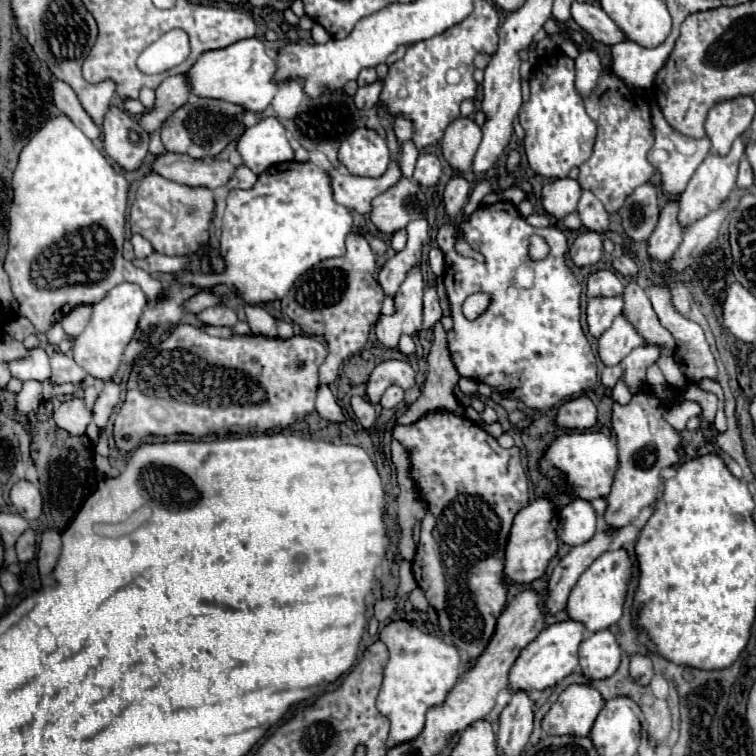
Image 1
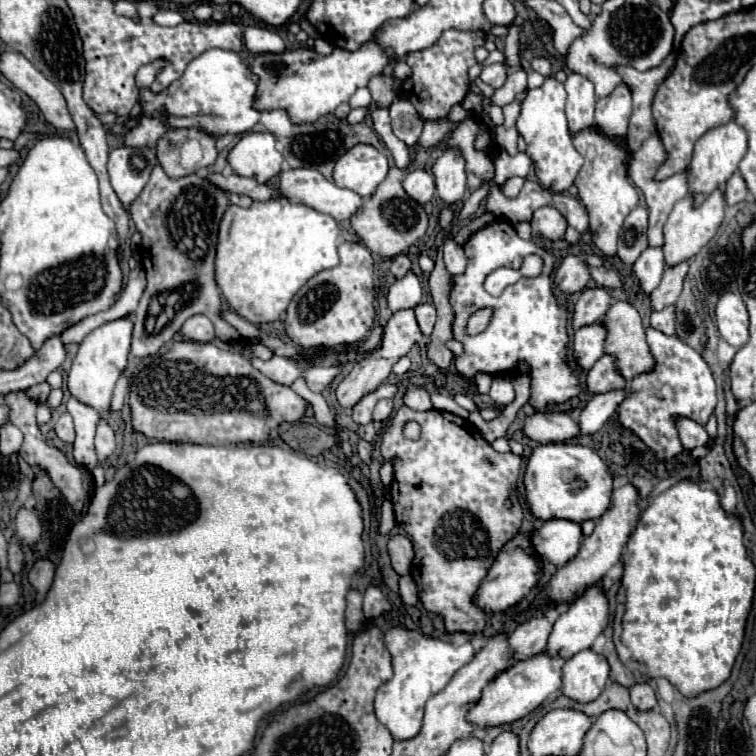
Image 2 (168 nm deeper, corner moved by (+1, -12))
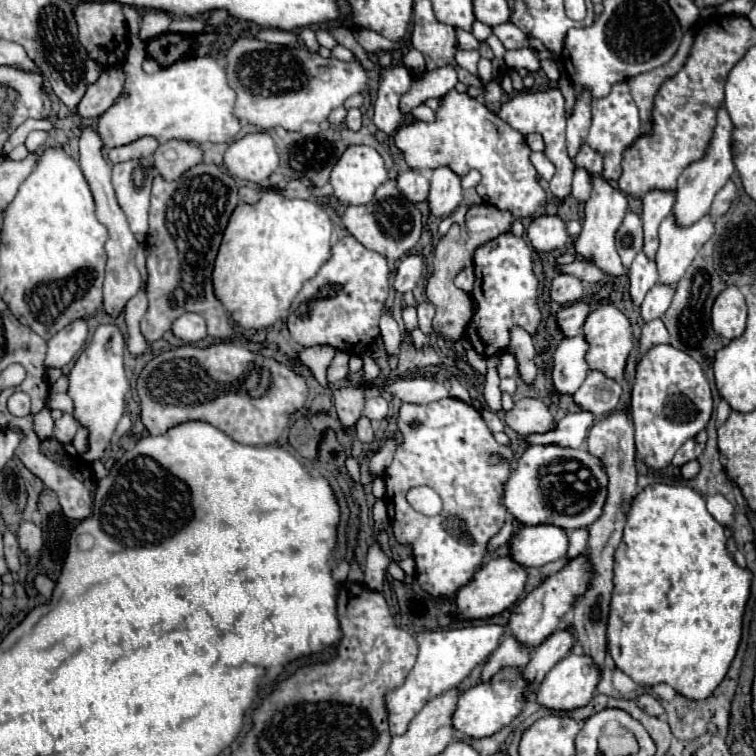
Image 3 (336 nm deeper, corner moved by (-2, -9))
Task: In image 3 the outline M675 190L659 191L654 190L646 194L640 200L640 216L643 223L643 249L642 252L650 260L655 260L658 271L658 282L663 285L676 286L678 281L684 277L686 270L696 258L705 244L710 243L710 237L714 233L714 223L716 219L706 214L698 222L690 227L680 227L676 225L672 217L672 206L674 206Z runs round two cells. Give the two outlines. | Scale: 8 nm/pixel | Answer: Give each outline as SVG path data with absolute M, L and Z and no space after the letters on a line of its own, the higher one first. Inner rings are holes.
M654 190L640 200L640 216L643 223L642 252L650 260L655 260L659 247L659 227L665 217L670 216L674 206L675 190Z
M672 214L665 217L659 227L659 247L655 253L655 264L658 271L658 282L663 285L676 286L678 281L684 277L686 270L692 264L692 260L696 258L696 254L700 252L705 244L710 243L710 237L714 233L714 223L716 219L706 214L698 222L690 225L690 227L680 227L676 225Z

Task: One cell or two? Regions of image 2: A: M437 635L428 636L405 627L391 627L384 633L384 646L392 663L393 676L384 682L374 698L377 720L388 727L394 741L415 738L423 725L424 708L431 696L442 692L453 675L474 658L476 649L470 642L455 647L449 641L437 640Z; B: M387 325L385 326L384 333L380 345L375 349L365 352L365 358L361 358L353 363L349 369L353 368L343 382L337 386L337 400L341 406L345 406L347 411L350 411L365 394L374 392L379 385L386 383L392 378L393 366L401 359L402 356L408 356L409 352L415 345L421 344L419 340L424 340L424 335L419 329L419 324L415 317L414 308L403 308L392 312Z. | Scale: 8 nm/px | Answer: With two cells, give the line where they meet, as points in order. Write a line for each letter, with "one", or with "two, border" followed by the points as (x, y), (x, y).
A: one
B: one

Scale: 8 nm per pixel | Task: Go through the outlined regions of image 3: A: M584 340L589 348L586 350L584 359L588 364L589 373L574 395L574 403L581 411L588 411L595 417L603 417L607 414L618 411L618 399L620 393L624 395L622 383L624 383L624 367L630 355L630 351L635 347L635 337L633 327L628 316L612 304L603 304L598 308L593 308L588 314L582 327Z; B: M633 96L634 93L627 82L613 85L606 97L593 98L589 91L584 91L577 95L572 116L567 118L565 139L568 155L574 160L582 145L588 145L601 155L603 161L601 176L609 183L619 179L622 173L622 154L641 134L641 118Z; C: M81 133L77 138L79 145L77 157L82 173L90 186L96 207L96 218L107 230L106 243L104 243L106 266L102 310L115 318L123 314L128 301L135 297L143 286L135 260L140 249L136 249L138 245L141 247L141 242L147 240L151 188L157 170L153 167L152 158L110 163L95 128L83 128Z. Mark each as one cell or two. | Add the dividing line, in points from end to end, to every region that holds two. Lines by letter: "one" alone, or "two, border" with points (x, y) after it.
A: two, border (589, 370), (597, 370), (621, 383)
B: two, border (593, 98), (589, 104), (591, 118), (585, 143)
C: two, border (113, 164), (111, 166), (111, 182), (117, 205), (123, 212), (131, 232), (140, 242)

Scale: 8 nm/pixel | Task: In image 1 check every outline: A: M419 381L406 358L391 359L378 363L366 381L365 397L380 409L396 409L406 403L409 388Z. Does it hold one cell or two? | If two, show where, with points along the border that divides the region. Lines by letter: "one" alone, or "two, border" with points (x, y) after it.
A: two, border (406, 393), (398, 385), (392, 384), (381, 394), (378, 406)

